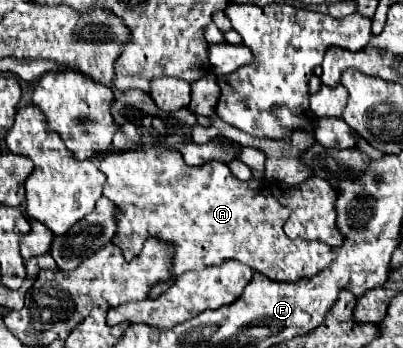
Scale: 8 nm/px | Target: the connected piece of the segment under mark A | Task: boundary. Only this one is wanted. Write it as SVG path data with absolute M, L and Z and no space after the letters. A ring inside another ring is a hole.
M139 146L105 154L99 158L99 170L107 176L103 196L119 208L113 244L121 248L125 260L133 260L141 252L147 236L175 244L175 276L235 258L271 280L295 282L315 276L335 258L331 246L323 242L289 240L283 224L291 210L279 204L265 182L239 182L225 162L189 166L177 150Z

